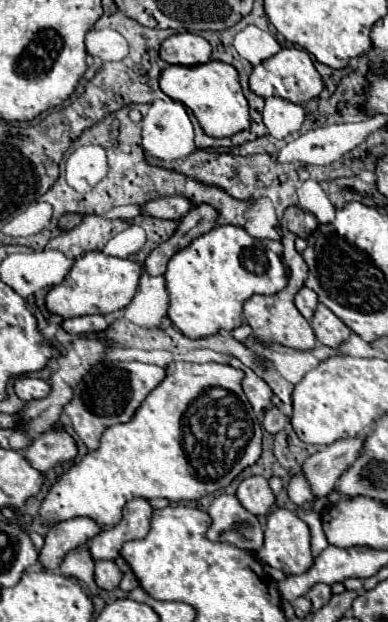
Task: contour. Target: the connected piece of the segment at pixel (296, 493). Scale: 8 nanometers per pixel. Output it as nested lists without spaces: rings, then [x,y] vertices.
[[[302,474],[292,476],[292,480],[290,480],[290,484],[288,484],[286,490],[290,490],[290,500],[292,500],[294,504],[298,504],[298,506],[310,504],[310,502],[316,498],[316,496],[310,492],[310,486],[308,486],[308,482],[306,482],[306,478],[304,478]]]

